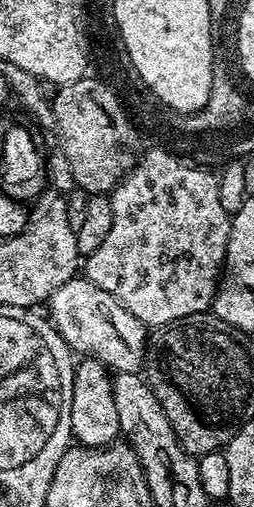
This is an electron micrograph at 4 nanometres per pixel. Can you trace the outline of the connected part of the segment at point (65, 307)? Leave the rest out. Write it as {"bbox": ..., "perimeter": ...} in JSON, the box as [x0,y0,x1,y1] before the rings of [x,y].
{"bbox":[49,278,149,372],"perimeter":[[[76,278],[65,282],[54,292],[49,301],[49,319],[55,329],[61,334],[64,342],[71,347],[72,353],[82,354],[84,357],[102,360],[108,369],[115,372],[139,372],[147,359],[147,341],[149,329],[133,314],[129,312],[109,290],[101,290],[92,280]]]}

